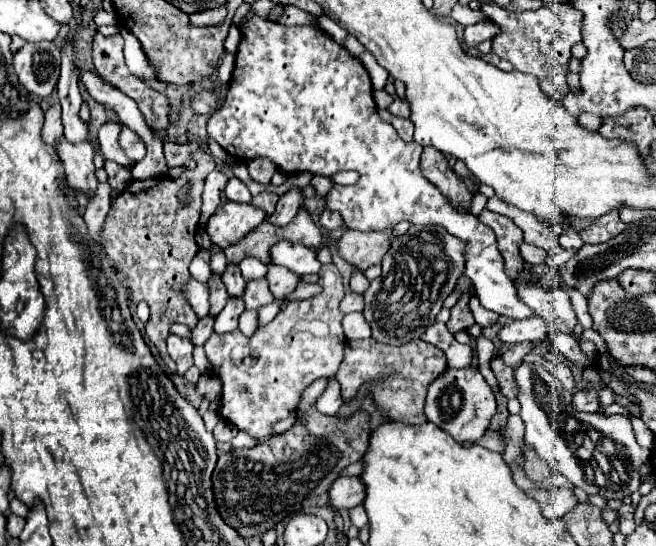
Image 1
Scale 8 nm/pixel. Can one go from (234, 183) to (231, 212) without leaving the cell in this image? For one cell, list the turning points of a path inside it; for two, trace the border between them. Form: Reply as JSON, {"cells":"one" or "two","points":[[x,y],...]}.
{"cells":"two","points":[[228,200],[237,201],[240,203],[251,202]]}

